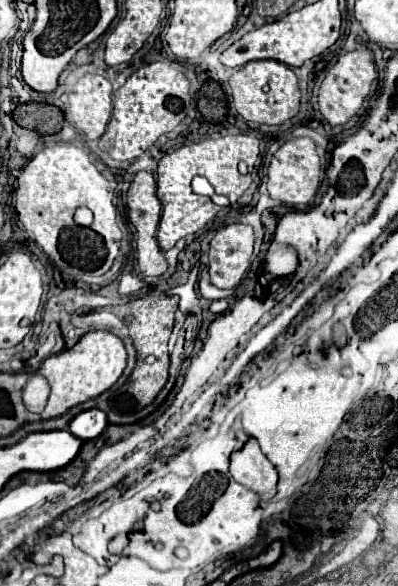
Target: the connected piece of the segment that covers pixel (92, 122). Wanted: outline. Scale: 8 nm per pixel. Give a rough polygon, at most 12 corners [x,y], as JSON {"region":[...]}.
{"region":[[84,75],[70,93],[70,123],[100,139],[112,85]]}

